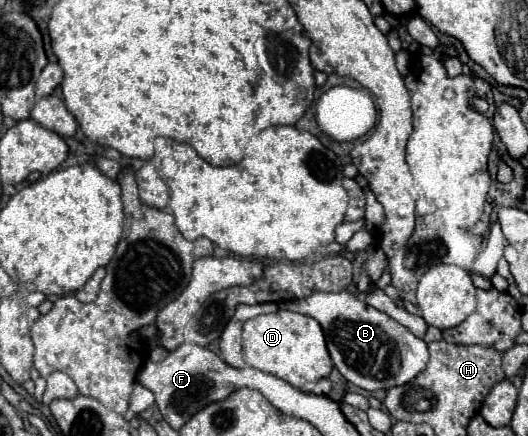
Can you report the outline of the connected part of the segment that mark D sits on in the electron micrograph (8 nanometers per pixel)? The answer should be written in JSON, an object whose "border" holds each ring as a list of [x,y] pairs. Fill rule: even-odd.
{"border":[[[291,310],[259,314],[243,324],[243,360],[251,368],[277,374],[277,378],[285,378],[285,382],[293,382],[297,388],[329,376],[333,368],[319,322]]]}

